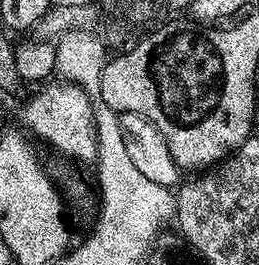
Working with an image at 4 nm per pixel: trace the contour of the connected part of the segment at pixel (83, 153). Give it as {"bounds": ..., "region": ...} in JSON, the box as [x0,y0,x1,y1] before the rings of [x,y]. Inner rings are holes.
{"bounds":[25,80,97,163],"region":[[[64,80],[50,81],[25,106],[25,122],[61,154],[77,162],[92,163],[97,156],[97,125],[95,124],[94,99],[81,86]]]}

